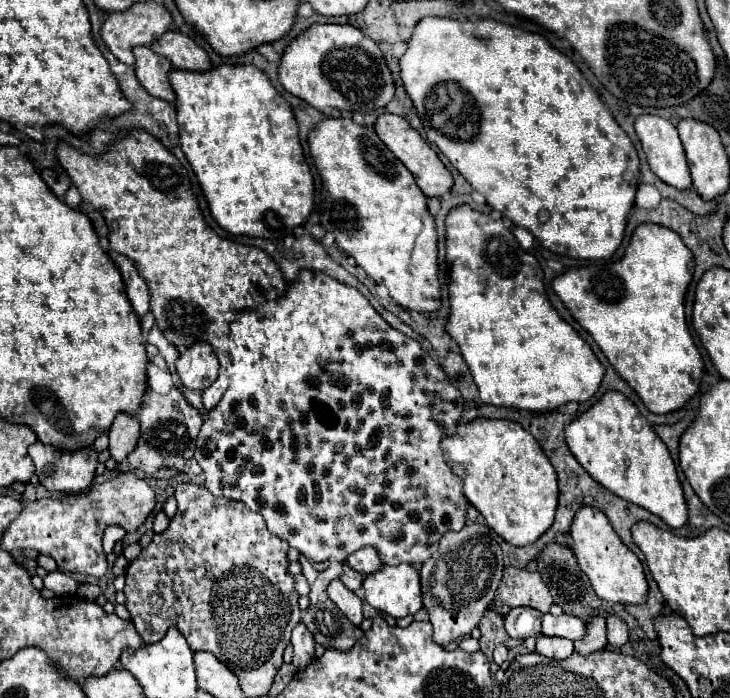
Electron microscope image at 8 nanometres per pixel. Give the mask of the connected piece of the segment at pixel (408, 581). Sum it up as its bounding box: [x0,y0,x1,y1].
[363,564,421,618]

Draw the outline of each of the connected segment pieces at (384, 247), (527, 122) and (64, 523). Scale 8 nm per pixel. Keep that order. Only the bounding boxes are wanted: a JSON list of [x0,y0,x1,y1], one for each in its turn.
[[309,118,441,312],[401,18,639,260],[1,472,155,578]]

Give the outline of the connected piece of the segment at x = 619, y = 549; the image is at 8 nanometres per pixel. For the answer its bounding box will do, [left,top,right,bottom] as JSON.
[571,508,649,604]

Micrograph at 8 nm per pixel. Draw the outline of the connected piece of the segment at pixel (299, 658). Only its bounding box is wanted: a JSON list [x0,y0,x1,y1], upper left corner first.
[291,622,315,670]

